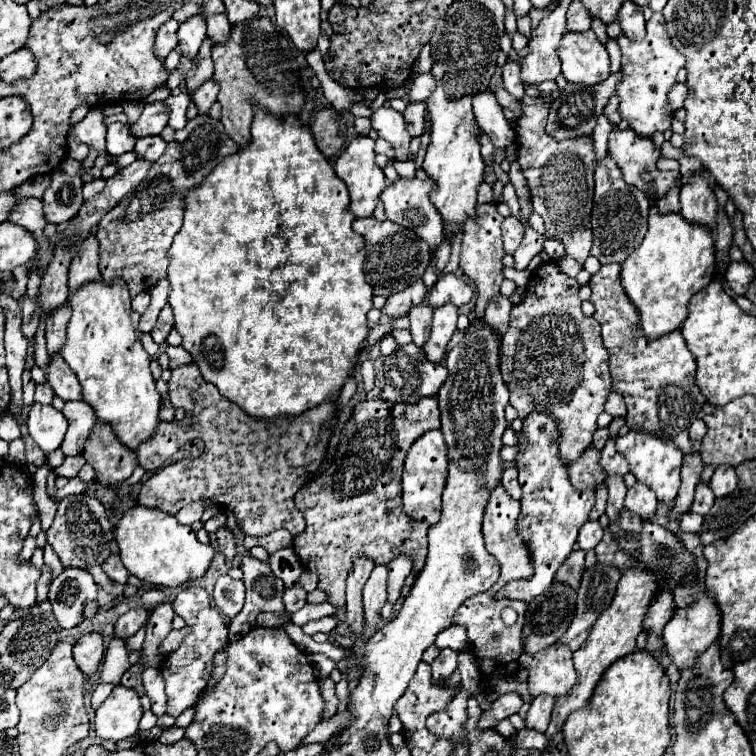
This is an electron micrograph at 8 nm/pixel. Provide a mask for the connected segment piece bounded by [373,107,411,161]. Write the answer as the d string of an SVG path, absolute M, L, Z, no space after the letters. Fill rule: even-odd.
M381 107L373 113L373 129L379 133L381 139L389 141L391 147L397 151L397 159L405 161L407 159L407 151L409 151L409 141L411 135L405 129L405 121L403 115L397 113L391 107Z

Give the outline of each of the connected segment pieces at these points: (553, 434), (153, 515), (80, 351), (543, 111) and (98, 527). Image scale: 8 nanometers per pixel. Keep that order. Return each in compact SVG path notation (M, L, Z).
M531 413L523 421L523 429L517 433L517 447L521 437L527 439L523 451L517 451L515 465L519 469L519 483L523 487L521 499L521 515L517 521L519 535L527 541L531 549L531 559L535 565L535 575L531 579L521 579L503 585L495 595L499 599L519 599L531 603L537 595L545 593L545 589L553 583L553 577L567 555L573 551L577 543L577 533L581 525L589 519L589 511L595 505L595 487L575 489L569 481L567 463L559 459L559 431L551 417L545 413Z
M133 507L117 523L117 543L123 565L131 575L151 587L179 587L191 579L203 577L209 569L215 549L197 539L193 527L181 525L173 515L159 509Z
M115 279L113 285L105 285L101 281L87 283L69 297L69 305L73 309L73 315L67 325L67 341L61 349L61 357L75 371L81 383L83 401L95 409L97 421L111 425L119 443L131 451L137 451L143 441L151 439L151 435L155 433L155 425L159 425L157 413L161 405L161 395L155 389L155 379L149 371L151 357L141 345L141 331L137 327L139 313L131 309L129 289L123 279Z
M549 103L525 105L521 119L515 125L517 135L517 163L527 179L531 191L533 211L539 213L547 227L549 239L561 239L565 243L567 255L577 263L585 263L593 243L591 231L591 207L593 207L593 173L597 167L595 149L591 135L581 135L579 139L557 141L545 133L545 123L549 115Z
M85 493L65 497L57 507L53 525L47 531L47 543L53 547L63 567L79 567L89 571L99 587L103 587L113 597L121 597L123 587L111 581L101 567L101 563L105 563L105 559L111 555L111 549L109 549L111 539L113 539L113 531L111 531L111 523L107 519L105 507L97 499L87 497Z

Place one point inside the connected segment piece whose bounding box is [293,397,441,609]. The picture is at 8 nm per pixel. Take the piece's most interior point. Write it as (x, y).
(354, 506)

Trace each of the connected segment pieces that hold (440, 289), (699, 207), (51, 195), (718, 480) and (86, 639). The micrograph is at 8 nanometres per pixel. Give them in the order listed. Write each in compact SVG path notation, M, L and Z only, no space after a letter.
M445 273L429 291L427 303L431 307L441 307L445 303L453 303L455 307L461 307L467 305L471 297L473 297L473 287L467 281L463 281L459 273Z
M705 167L695 171L691 179L681 189L681 215L691 223L703 223L715 227L717 197L709 183L709 173Z
M53 171L51 185L43 195L43 215L49 223L65 223L73 219L83 205L81 177L69 177L63 171Z
M719 465L719 467L715 469L711 481L709 481L709 487L711 487L711 491L713 491L717 497L725 497L725 495L729 495L731 491L735 491L737 483L739 483L739 477L737 477L737 473L735 473L735 467L731 467L731 465Z
M99 633L83 635L73 649L73 659L85 679L97 675L97 669L103 659L103 637Z

